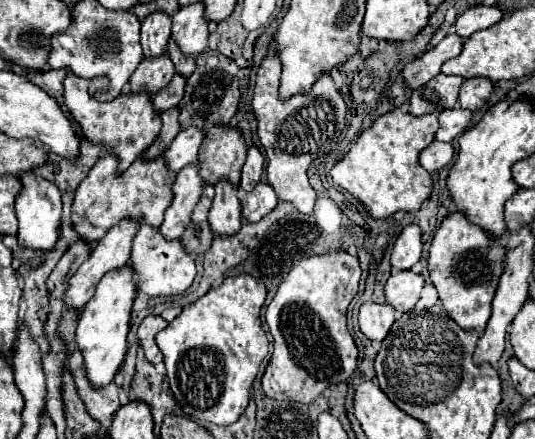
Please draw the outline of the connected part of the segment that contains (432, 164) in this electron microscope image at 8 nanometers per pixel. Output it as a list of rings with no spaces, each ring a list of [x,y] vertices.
[[[433,141],[429,147],[425,147],[425,151],[419,155],[419,163],[429,171],[441,171],[443,167],[447,167],[453,161],[455,149],[451,143],[439,143]]]

